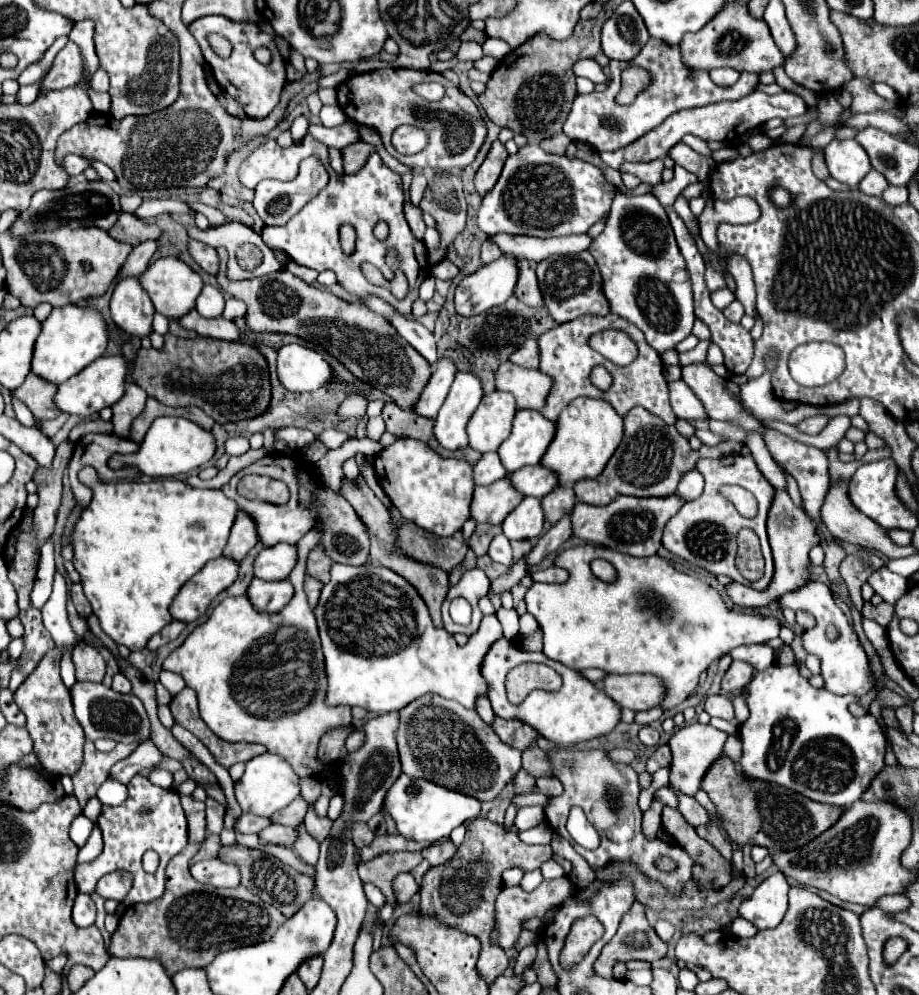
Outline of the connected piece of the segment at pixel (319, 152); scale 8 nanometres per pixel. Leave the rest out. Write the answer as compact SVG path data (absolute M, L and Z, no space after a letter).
M309 133L301 141L293 141L287 149L279 147L275 139L267 139L243 159L237 175L247 189L253 189L261 179L295 179L301 159L311 155L317 155L323 165L329 167L327 147L315 141Z

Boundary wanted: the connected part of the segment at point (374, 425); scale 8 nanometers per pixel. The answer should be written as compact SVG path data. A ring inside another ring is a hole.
M381 417L369 419L369 425L367 425L367 437L369 437L369 439L381 439L383 433L385 433L385 423L381 421Z

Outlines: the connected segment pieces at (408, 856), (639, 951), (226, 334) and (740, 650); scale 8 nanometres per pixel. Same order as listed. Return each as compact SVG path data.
M383 853L359 865L359 877L365 883L377 885L393 909L397 909L397 901L393 895L393 879L399 873L413 871L423 861L421 853Z
M633 903L631 909L623 915L615 937L601 949L601 955L595 961L595 973L601 977L609 977L609 971L619 961L631 961L631 957L639 957L641 961L651 963L649 947L639 947L641 943L655 943L653 945L653 961L665 957L667 943L659 939L659 935L647 923L645 911L641 903Z
M191 311L189 315L185 315L183 319L179 319L179 323L185 329L195 331L201 337L211 337L211 339L227 339L227 341L241 341L245 337L243 331L239 331L239 327L225 319L225 317L215 317L215 319L203 319L197 311Z
M751 644L737 647L731 651L733 659L753 665L755 671L764 671L775 659L775 649L765 644Z

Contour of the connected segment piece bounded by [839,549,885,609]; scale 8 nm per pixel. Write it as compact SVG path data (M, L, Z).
M859 549L851 555L847 555L841 565L839 565L839 573L843 577L843 581L847 583L849 587L849 593L851 593L851 601L857 609L863 607L863 599L861 599L861 585L867 581L867 577L881 569L885 565L885 561L875 555L873 551L869 549Z

